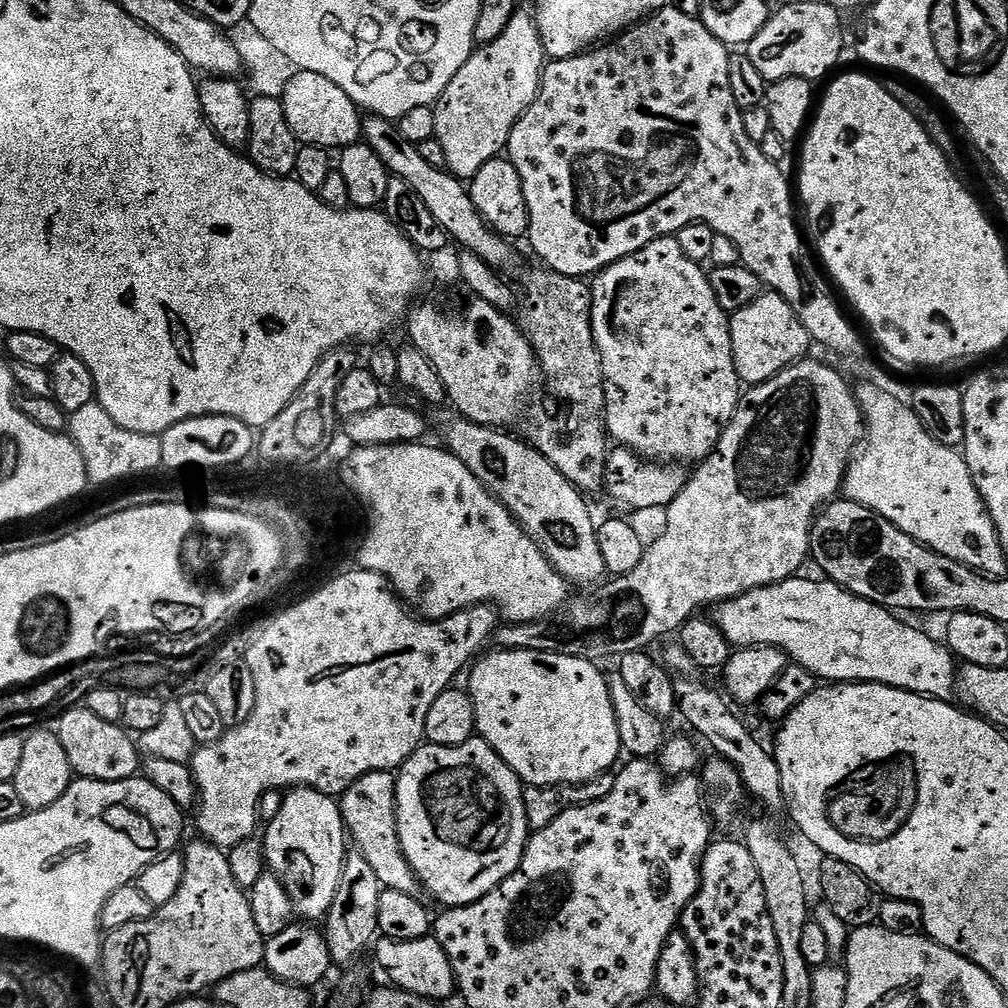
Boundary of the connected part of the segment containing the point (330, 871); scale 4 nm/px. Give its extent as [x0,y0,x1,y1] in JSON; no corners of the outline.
[262,788,350,922]

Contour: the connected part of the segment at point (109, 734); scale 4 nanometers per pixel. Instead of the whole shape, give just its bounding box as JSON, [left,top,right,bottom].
[54,706,142,782]

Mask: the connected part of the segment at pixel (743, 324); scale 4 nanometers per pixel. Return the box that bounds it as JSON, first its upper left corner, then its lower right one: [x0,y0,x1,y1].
[731,294,810,385]

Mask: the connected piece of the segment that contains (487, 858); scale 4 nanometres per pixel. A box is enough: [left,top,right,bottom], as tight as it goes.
[396,738,530,909]

